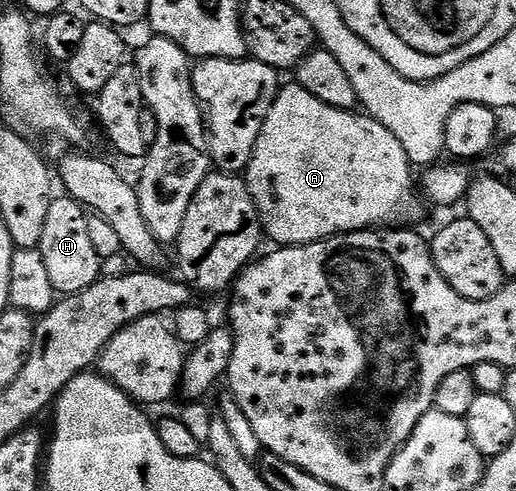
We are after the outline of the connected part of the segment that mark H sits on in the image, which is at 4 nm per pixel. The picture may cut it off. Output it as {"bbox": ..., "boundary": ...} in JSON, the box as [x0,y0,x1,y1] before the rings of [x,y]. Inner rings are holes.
{"bbox":[38,196,101,295],"boundary":[[[67,196],[53,197],[50,212],[46,212],[46,225],[42,227],[42,240],[38,248],[57,295],[77,294],[101,279],[101,259],[90,241],[88,215],[89,211]]]}

